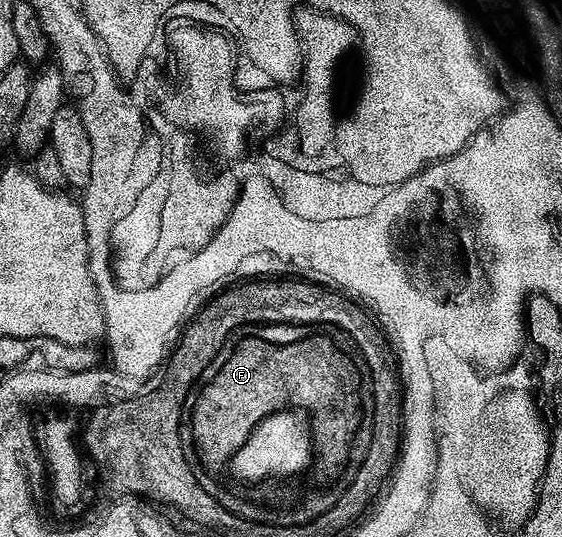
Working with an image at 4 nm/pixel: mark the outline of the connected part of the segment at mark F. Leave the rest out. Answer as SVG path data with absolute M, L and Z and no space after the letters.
M269 326L269 330L243 330L242 334L233 337L233 342L225 346L221 358L217 358L213 370L209 370L209 375L205 381L205 386L201 389L201 398L197 398L197 410L193 410L193 422L191 424L192 434L197 434L197 470L201 470L203 486L216 486L224 484L231 474L237 474L237 478L261 478L261 474L289 474L289 470L297 470L297 466L305 466L309 462L309 442L305 442L305 434L289 434L289 438L281 438L277 430L269 430L269 422L261 422L273 406L285 406L285 402L293 402L293 406L309 406L309 410L325 410L325 446L327 450L337 449L339 452L345 450L345 459L349 464L357 463L357 458L361 458L361 453L365 451L365 442L369 442L369 390L361 390L365 386L365 366L357 366L357 354L353 354L353 366L349 366L349 358L345 358L345 342L341 342L341 334L337 330L293 330L293 326Z

